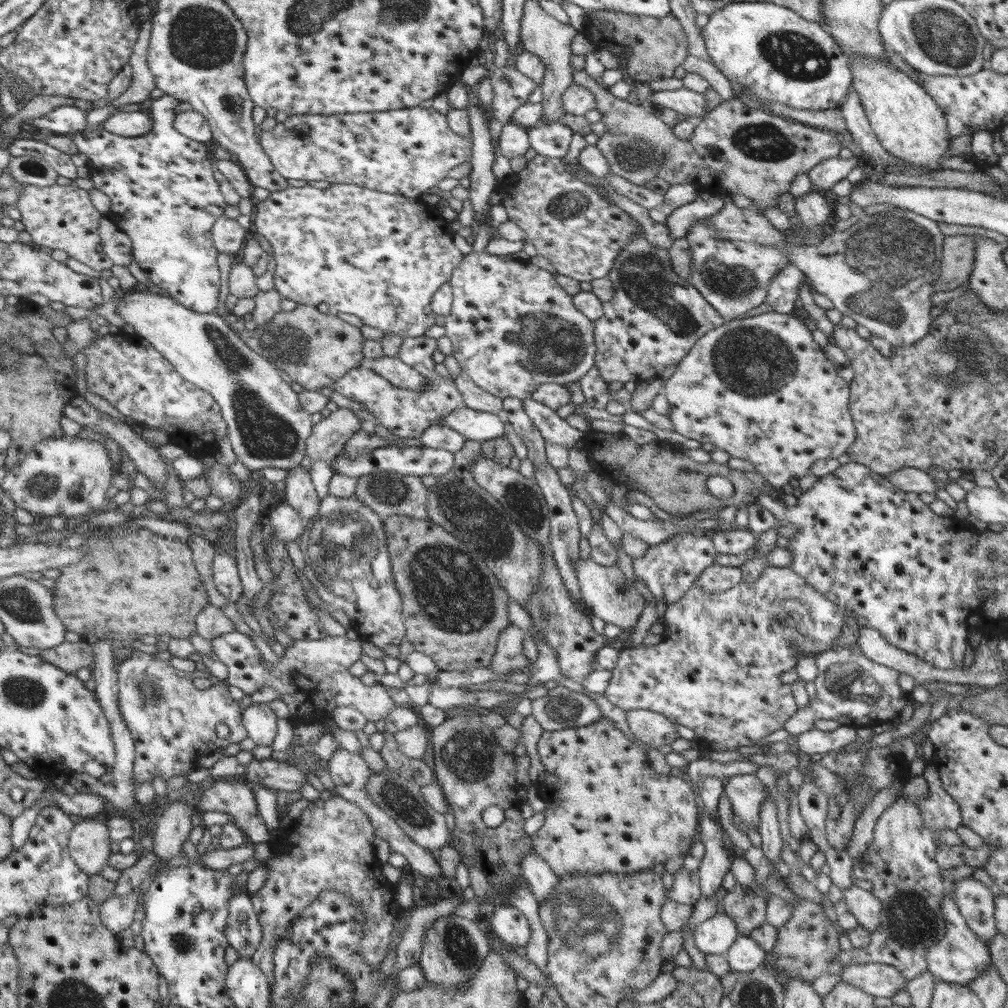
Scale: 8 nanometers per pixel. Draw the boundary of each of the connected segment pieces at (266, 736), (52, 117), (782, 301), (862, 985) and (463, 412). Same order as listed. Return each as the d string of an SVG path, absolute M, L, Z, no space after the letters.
M254 704L244 710L242 725L256 746L271 746L277 735L277 716L268 704Z
M60 106L54 108L40 118L32 118L32 126L41 129L47 128L57 134L73 134L82 131L88 126L87 112L76 106Z
M792 263L784 264L770 279L768 295L763 304L770 306L777 314L792 315L796 310L794 302L800 298L800 285L806 280L802 270L798 270Z
M851 964L839 974L844 984L852 984L872 997L890 998L898 989L906 989L906 978L889 964Z
M466 406L450 412L448 416L440 418L440 422L448 427L458 431L466 437L466 440L494 440L504 435L503 415L497 415L491 412L482 412Z

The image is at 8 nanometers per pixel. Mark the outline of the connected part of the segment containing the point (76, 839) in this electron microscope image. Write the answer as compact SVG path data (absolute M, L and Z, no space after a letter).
M75 819L69 834L69 855L88 876L100 874L111 855L108 827L93 819Z

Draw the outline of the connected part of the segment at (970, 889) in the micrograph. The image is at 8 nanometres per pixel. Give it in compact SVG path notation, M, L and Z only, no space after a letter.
M972 876L955 880L954 884L954 900L968 928L986 947L990 946L999 934L994 918L994 894Z

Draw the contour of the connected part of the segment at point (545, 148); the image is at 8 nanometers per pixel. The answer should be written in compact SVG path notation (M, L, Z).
M563 121L538 124L528 130L529 144L537 153L548 157L562 158L568 152L575 133Z

